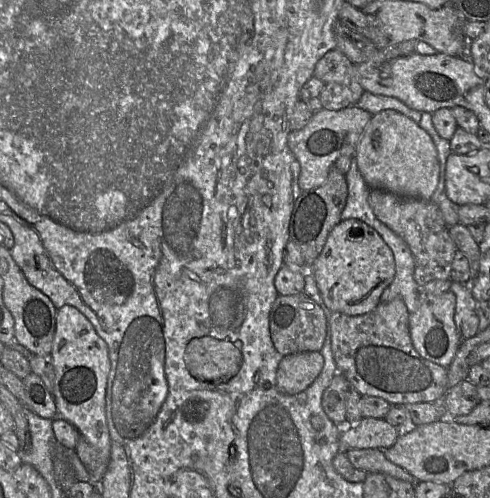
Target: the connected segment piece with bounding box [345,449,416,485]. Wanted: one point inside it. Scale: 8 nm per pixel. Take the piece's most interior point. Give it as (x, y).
(369, 460)

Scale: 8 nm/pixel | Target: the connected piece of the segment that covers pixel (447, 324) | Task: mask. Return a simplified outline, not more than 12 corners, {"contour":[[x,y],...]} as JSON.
{"contour":[[420,288],[409,332],[421,357],[445,368],[461,342],[455,295]]}

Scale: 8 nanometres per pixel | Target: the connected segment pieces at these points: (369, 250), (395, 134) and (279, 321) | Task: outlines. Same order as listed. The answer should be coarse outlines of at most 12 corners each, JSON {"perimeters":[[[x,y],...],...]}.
{"perimeters":[[[342,220],[311,266],[330,312],[363,315],[395,276],[370,226]],[[395,110],[372,115],[355,159],[370,189],[430,200],[431,137]],[[304,292],[278,294],[269,331],[283,356],[320,351],[326,319]]]}

